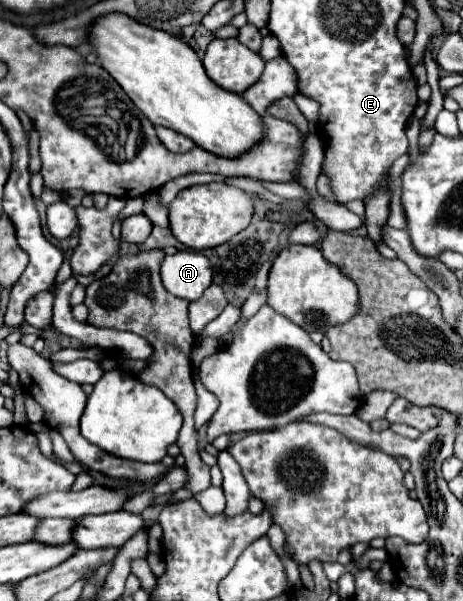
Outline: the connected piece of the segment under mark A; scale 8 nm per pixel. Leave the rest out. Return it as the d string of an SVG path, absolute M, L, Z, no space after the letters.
M177 251L175 255L167 255L163 259L161 279L171 295L187 301L197 301L211 285L211 261L197 251Z

